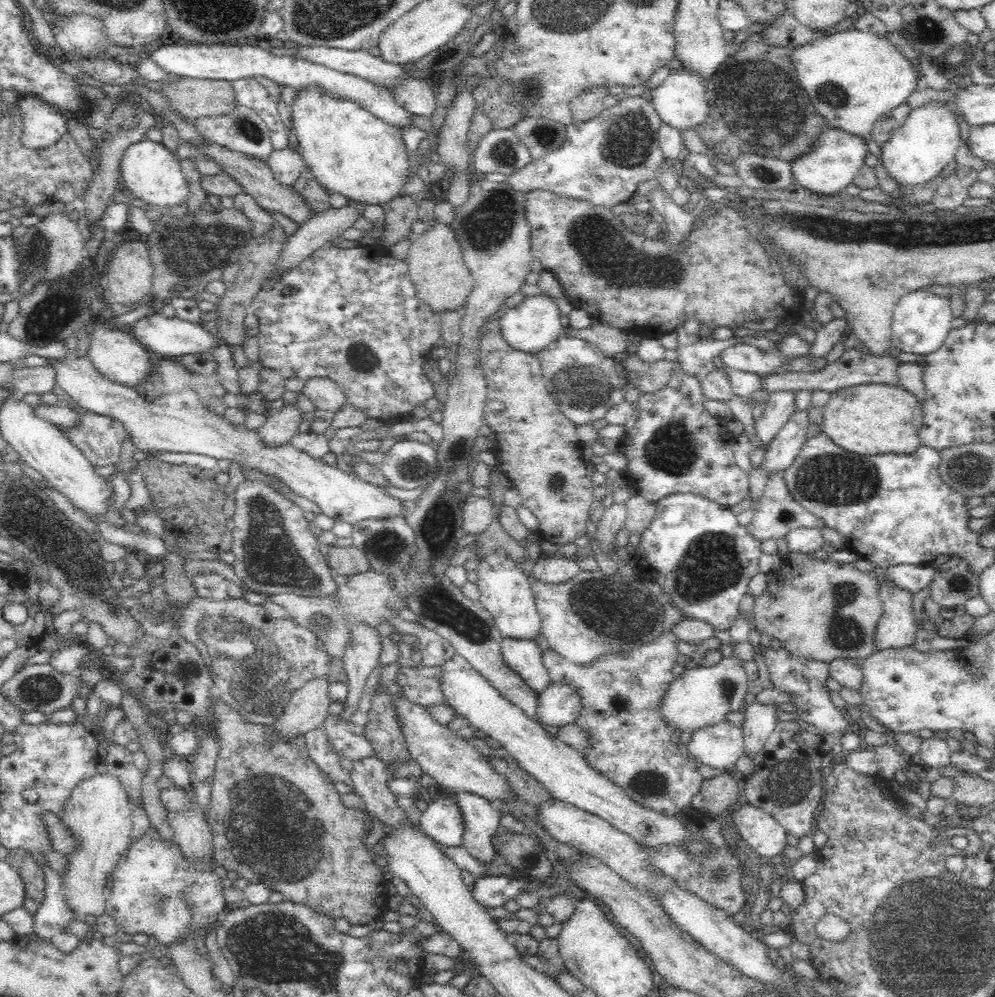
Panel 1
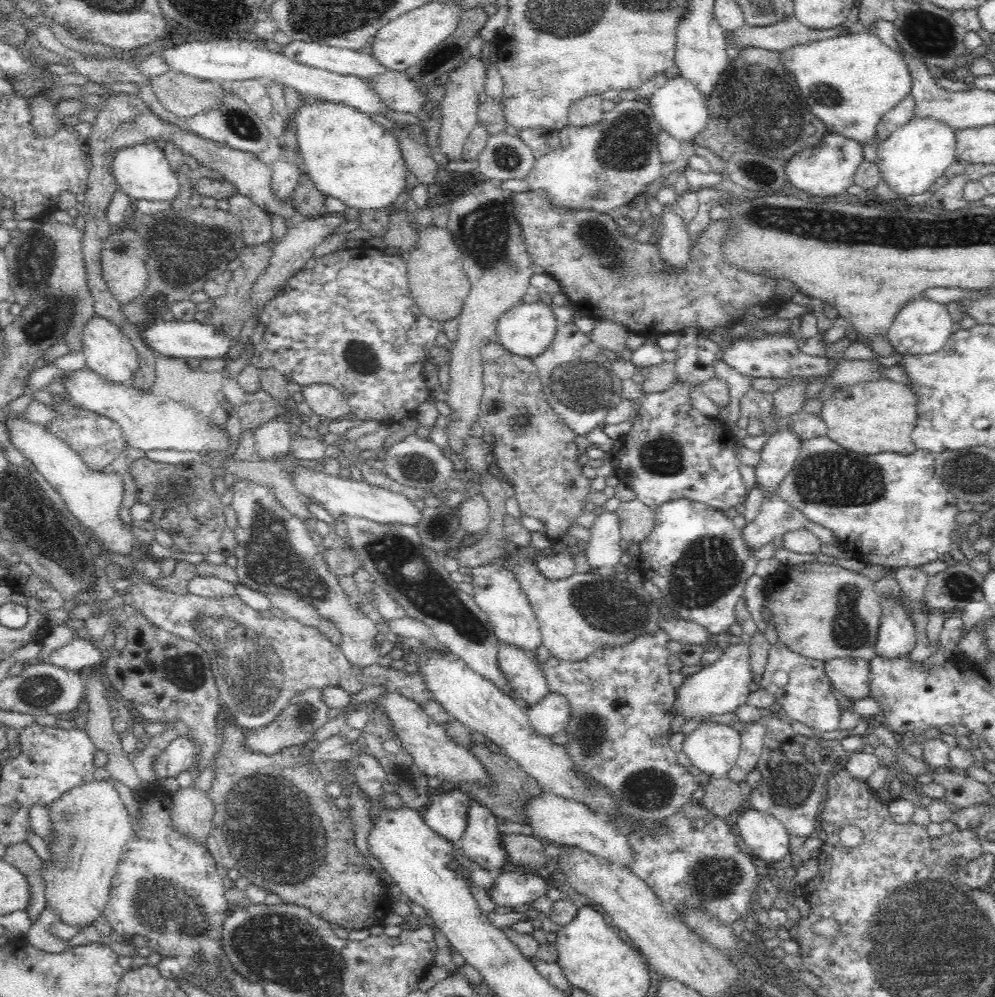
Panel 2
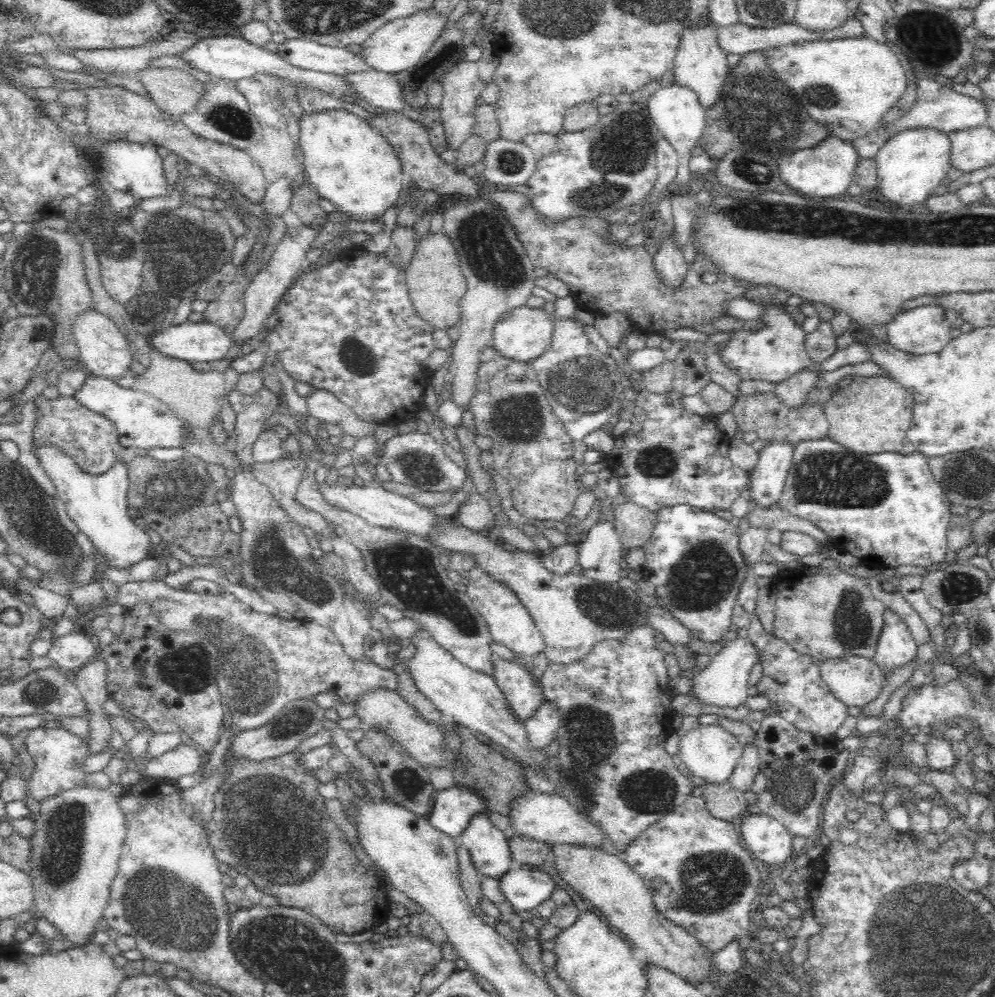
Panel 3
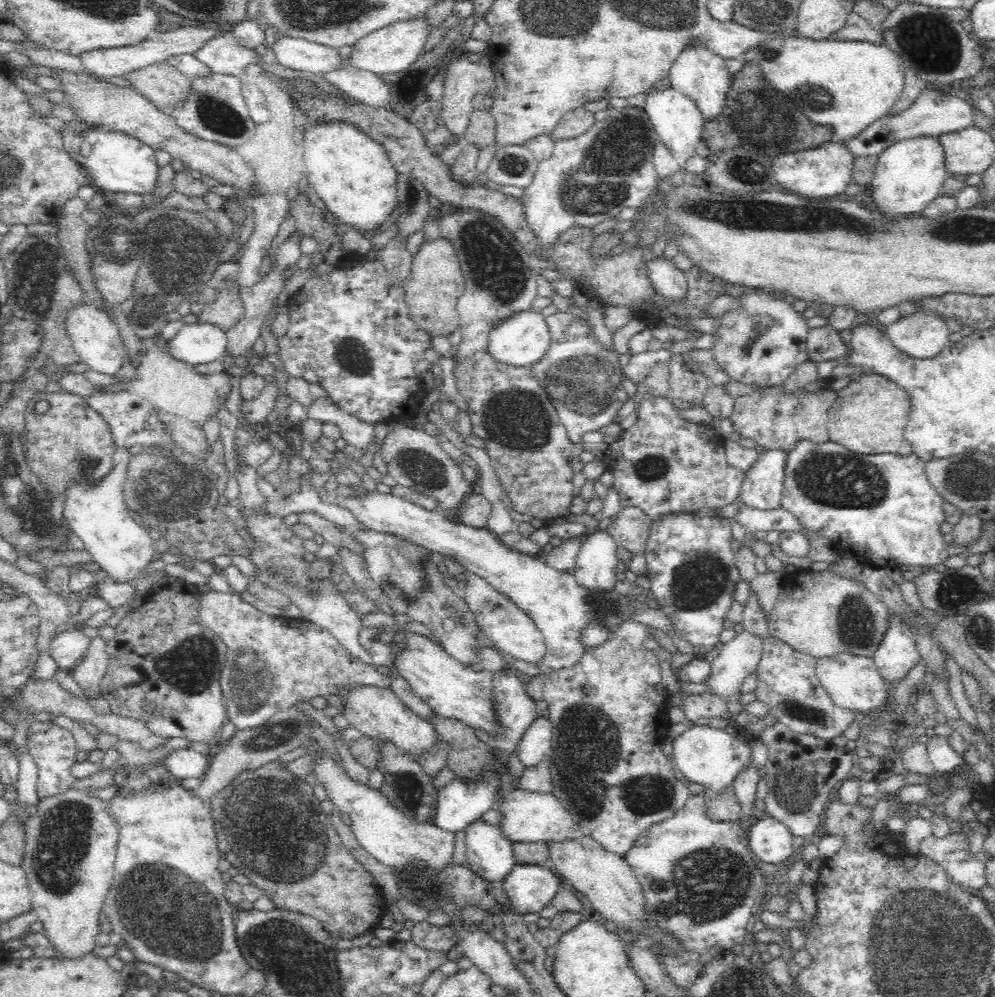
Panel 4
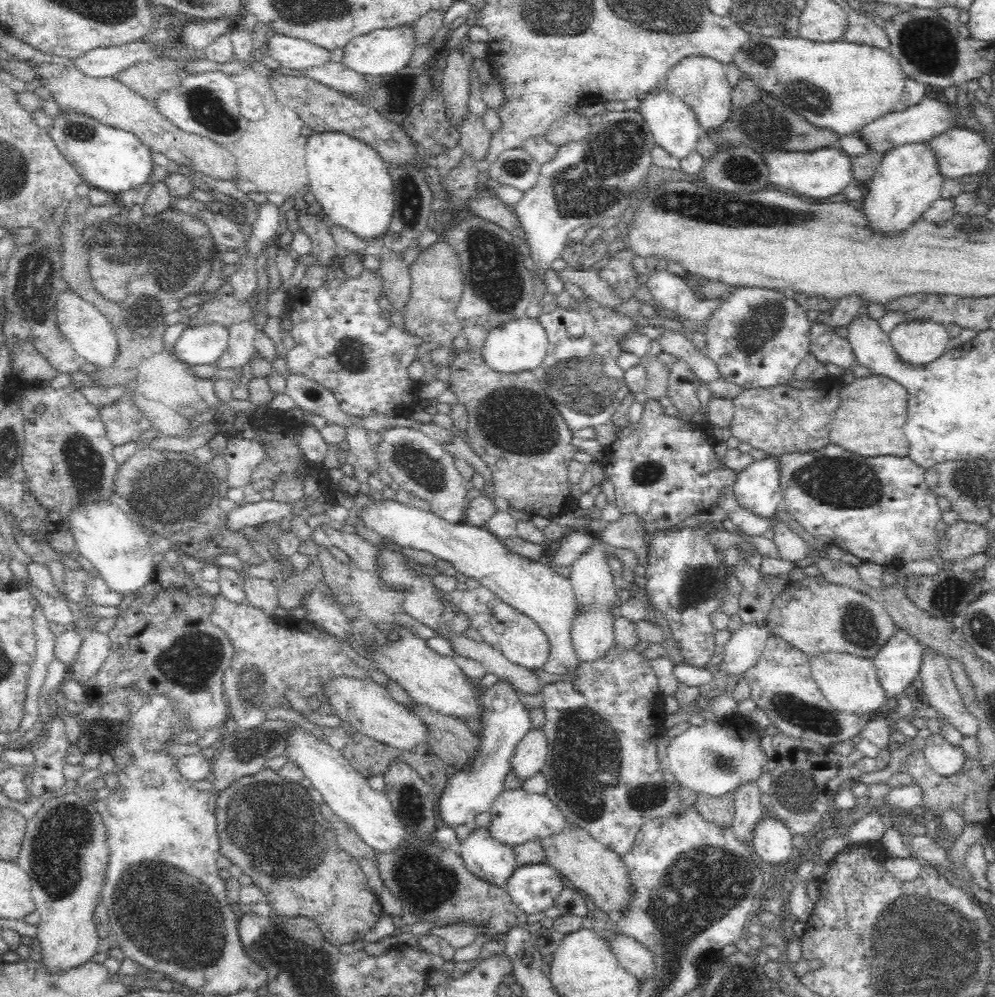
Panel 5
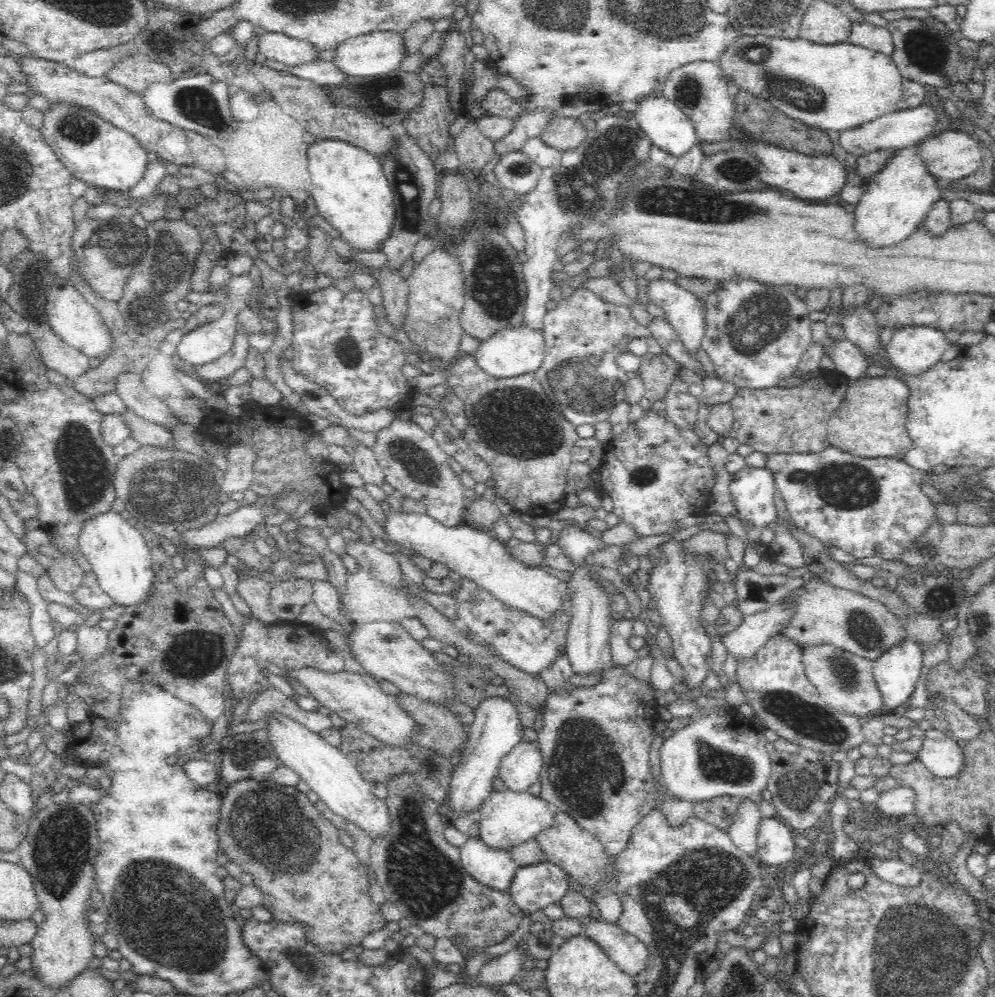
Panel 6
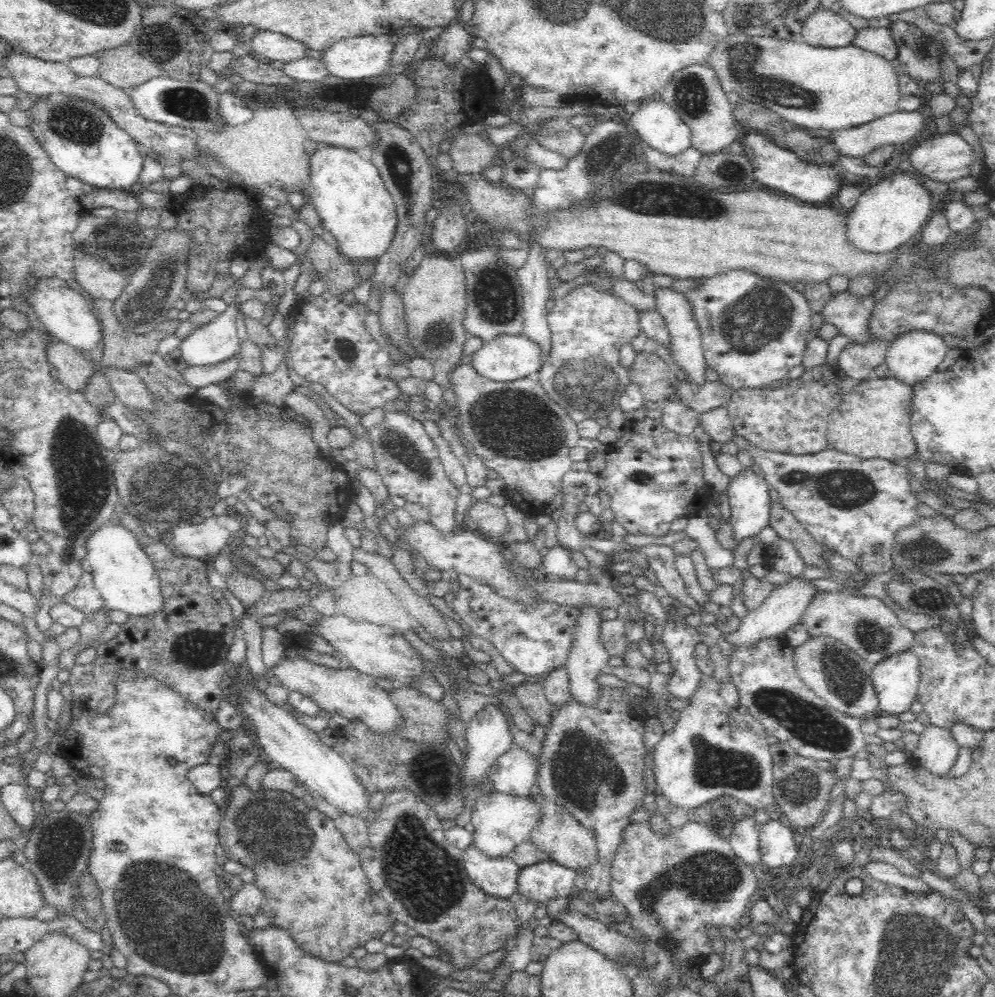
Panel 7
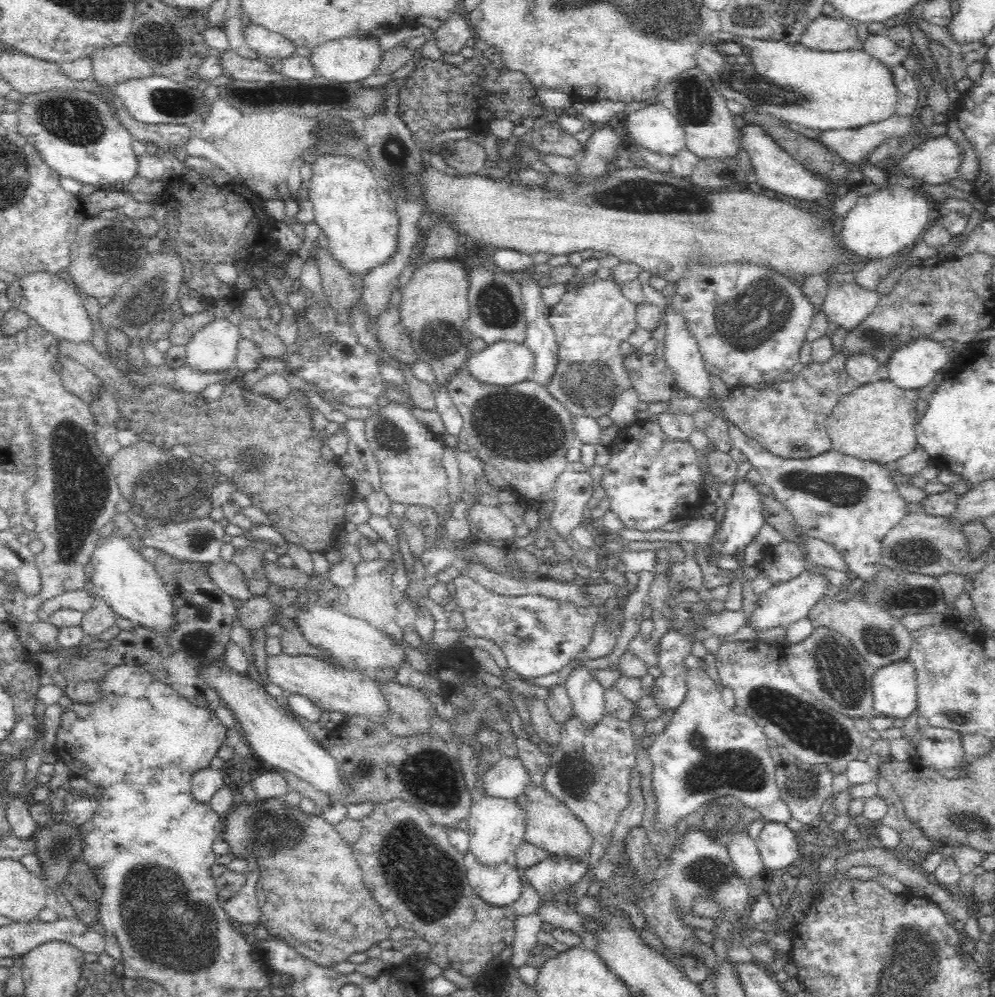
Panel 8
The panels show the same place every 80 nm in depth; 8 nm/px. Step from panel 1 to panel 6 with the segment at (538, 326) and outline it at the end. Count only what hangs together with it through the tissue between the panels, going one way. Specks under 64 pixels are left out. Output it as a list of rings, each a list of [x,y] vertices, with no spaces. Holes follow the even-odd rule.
[[[523,326],[520,328],[504,328],[504,330],[498,330],[490,336],[488,340],[481,341],[480,346],[473,354],[473,359],[488,376],[494,378],[514,378],[522,376],[522,374],[534,374],[538,368],[540,368],[543,356],[544,356],[545,340],[542,334],[538,334],[533,330],[528,330]]]

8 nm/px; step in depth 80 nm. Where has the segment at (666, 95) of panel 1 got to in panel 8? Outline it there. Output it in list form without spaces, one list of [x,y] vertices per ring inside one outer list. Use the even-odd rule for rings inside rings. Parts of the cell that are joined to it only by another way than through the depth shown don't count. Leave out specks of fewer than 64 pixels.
[[[656,101],[627,114],[625,131],[634,139],[634,145],[658,155],[670,155],[686,149],[686,133],[667,108]]]

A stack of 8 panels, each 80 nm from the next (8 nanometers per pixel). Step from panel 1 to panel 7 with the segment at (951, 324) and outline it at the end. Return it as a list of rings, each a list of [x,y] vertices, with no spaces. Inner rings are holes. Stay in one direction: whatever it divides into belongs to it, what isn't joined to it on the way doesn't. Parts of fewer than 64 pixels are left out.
[[[921,331],[908,332],[887,348],[885,362],[889,376],[911,387],[924,382],[937,371],[948,349],[940,336]]]

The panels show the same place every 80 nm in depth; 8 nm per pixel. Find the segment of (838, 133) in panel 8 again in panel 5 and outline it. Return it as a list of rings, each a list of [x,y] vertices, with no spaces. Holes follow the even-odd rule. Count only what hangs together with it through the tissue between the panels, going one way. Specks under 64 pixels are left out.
[[[927,95],[914,106],[902,109],[902,111],[887,113],[879,117],[876,121],[866,124],[858,132],[844,134],[839,136],[838,147],[848,157],[863,156],[868,152],[884,152],[895,150],[906,144],[926,143],[928,140],[950,130],[952,128],[963,126],[960,124],[960,118],[949,108],[951,103],[941,102]]]

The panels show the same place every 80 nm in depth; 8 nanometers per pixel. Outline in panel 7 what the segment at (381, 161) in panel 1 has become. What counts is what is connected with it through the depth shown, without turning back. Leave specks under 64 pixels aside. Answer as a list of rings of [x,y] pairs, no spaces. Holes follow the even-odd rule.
[[[321,145],[310,155],[310,170],[307,192],[312,197],[312,206],[320,217],[321,226],[336,240],[335,249],[338,255],[356,267],[367,263],[374,264],[378,258],[385,256],[388,248],[392,246],[398,226],[397,207],[372,162],[362,159],[356,151]]]

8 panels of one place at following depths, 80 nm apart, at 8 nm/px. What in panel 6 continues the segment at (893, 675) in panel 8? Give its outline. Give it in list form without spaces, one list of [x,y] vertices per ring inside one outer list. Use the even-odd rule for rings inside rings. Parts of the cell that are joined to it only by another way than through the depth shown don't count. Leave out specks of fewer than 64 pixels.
[[[905,641],[872,664],[874,681],[884,706],[892,710],[902,708],[910,700],[920,682],[920,674],[923,674],[923,655],[917,642]]]

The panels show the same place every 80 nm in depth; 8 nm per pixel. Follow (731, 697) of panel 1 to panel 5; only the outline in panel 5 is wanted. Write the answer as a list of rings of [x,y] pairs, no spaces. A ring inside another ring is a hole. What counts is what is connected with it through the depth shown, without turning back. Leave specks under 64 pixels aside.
[[[767,619],[762,624],[744,624],[738,628],[721,648],[724,658],[720,671],[727,678],[734,675],[740,680],[742,672],[758,662],[770,636],[771,627]]]

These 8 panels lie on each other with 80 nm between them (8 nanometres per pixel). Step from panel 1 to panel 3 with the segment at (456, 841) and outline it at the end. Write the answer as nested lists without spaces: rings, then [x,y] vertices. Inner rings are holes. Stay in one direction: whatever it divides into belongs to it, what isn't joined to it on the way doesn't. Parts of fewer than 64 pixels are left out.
[[[454,783],[438,791],[428,822],[440,832],[460,838],[470,820],[488,812],[485,796],[466,785]]]

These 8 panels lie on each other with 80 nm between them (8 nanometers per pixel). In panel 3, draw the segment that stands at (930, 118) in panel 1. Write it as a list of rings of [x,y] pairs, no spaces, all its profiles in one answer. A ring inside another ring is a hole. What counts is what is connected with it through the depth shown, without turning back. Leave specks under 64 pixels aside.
[[[933,129],[905,131],[890,140],[875,157],[877,163],[876,190],[896,210],[921,210],[932,193],[939,193],[947,179],[950,165],[948,136]]]

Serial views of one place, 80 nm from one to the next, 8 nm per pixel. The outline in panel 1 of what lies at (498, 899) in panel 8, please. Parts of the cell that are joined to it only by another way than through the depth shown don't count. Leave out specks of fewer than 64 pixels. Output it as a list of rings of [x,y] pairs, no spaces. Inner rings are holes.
[[[459,792],[456,799],[464,815],[461,846],[482,864],[500,860],[493,836],[497,832],[501,815],[487,798],[471,792]]]

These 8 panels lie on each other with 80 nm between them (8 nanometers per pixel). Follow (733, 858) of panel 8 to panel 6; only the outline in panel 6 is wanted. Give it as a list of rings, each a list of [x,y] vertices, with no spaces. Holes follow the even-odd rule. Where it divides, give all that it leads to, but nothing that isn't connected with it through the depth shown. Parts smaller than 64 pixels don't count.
[[[742,800],[729,826],[728,834],[734,846],[749,858],[758,855],[757,832],[761,820],[759,805]]]

